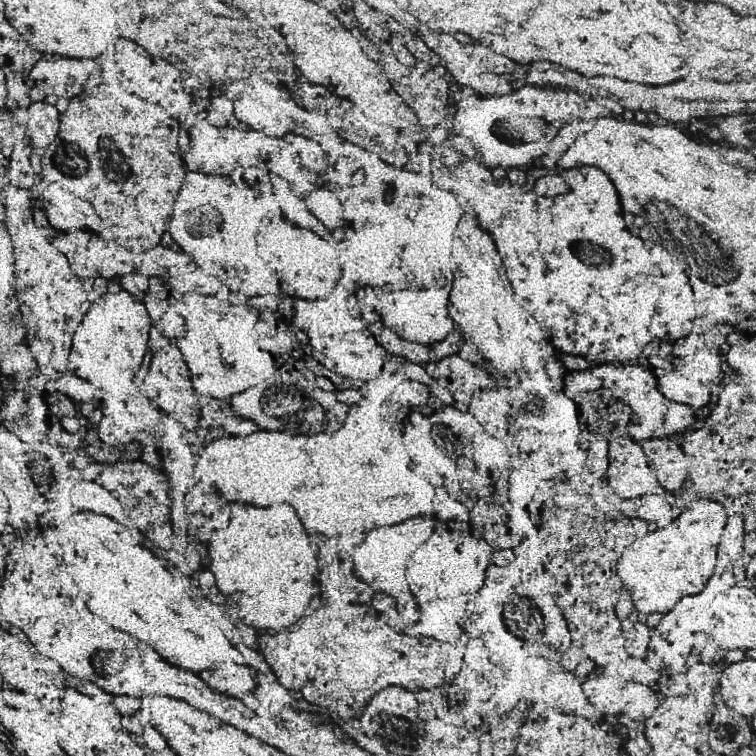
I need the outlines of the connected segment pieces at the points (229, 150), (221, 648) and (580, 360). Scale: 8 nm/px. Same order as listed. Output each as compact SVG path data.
M204 119L204 121L196 121L192 125L190 139L192 139L192 147L188 147L188 151L184 151L184 163L190 171L212 173L212 175L230 175L238 167L260 165L260 167L266 167L266 169L278 173L280 177L284 177L290 183L292 193L298 199L306 199L316 187L322 185L320 175L314 175L312 171L294 163L294 159L288 153L288 145L278 137L268 137L254 129L216 127Z
M78 513L58 529L58 539L62 545L62 561L66 565L68 577L76 583L88 609L98 619L104 619L104 623L140 639L140 643L148 643L148 647L152 647L158 655L164 655L168 663L176 663L176 667L184 667L192 673L208 671L226 659L224 635L210 625L190 595L160 565L160 559L146 549L144 537L137 529L122 527L114 519L102 515Z
M560 355L560 359L564 361L568 371L582 371L582 369L590 367L590 363L580 355Z

